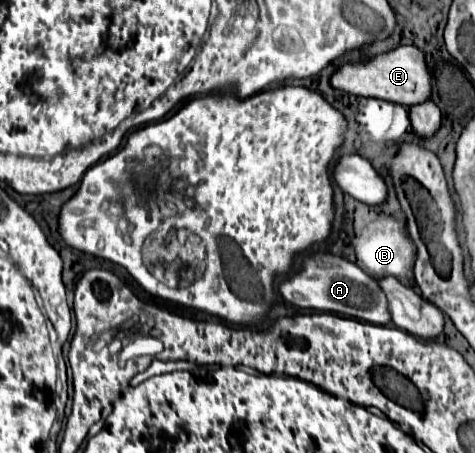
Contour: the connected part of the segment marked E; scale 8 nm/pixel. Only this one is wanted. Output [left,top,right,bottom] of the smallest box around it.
[332,47,432,105]

